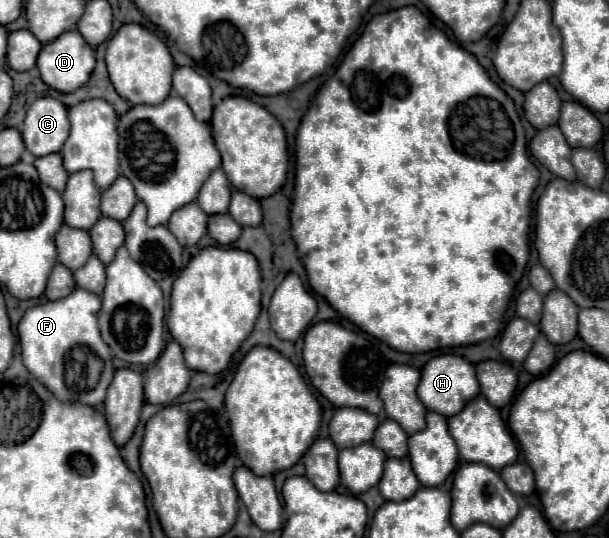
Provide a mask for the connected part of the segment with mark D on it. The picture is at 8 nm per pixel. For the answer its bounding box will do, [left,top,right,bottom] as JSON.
[36,31,94,93]

